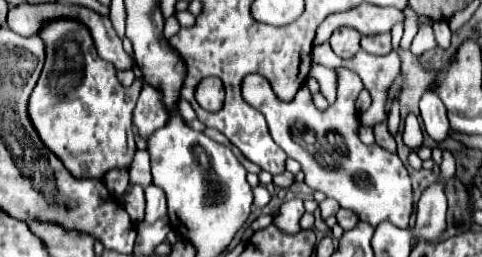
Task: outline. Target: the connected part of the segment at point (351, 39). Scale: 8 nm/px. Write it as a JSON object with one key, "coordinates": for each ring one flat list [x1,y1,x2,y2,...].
{"coordinates":[[341,27,341,29,333,31,333,35,329,39,329,45,341,59,343,57,351,59,359,51,359,39,361,39,361,35,355,29]]}

